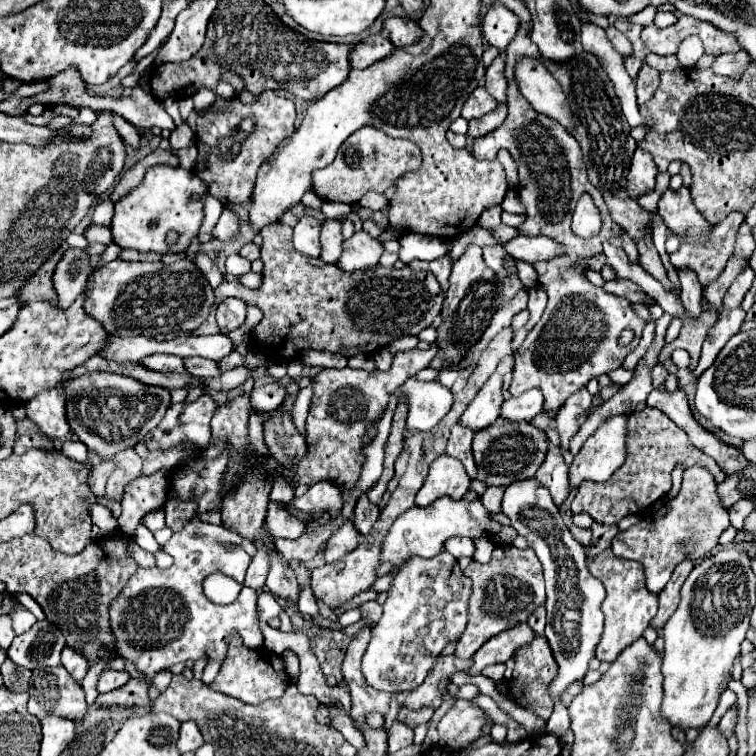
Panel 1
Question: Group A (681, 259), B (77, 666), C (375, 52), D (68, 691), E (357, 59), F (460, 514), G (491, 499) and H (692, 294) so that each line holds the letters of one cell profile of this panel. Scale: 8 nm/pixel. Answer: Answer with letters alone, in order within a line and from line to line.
A
B
C E
D
F
G
H

